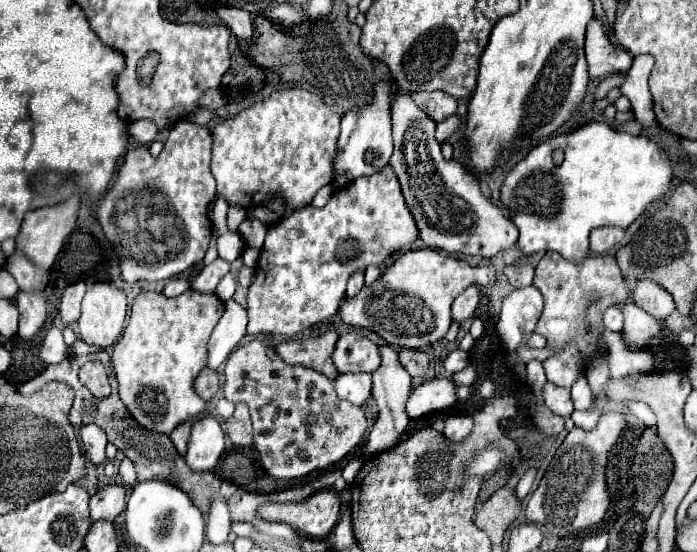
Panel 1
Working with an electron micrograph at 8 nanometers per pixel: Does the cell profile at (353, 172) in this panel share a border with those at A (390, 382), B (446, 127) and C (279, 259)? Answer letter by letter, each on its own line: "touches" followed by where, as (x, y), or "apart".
A: apart
B: apart
C: touches (369, 175)

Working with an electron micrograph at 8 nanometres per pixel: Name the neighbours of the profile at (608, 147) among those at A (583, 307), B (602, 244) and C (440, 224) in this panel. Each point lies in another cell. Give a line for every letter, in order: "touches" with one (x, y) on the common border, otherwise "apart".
A: touches (565, 257)
B: touches (599, 227)
C: touches (516, 229)

